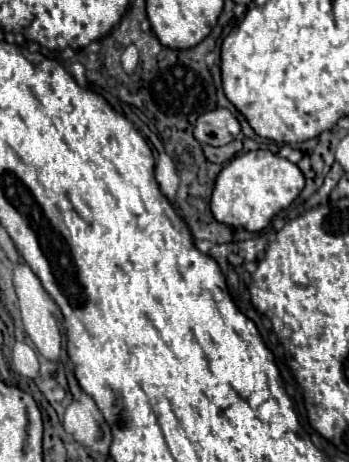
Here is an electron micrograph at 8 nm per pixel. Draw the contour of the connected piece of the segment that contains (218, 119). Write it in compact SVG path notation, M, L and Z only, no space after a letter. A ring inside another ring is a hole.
M214 109L198 117L194 127L194 137L206 145L226 145L232 139L242 135L240 121L228 109Z

